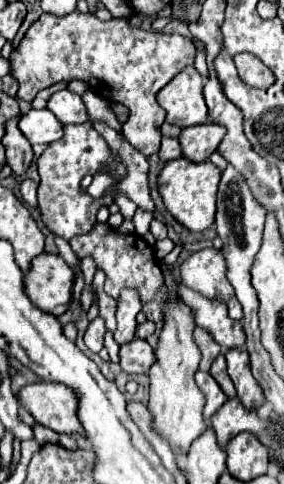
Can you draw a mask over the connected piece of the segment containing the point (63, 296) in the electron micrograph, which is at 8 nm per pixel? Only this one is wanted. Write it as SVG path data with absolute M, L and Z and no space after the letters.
M39 254L23 276L25 294L43 312L59 316L71 304L75 276L59 254Z

